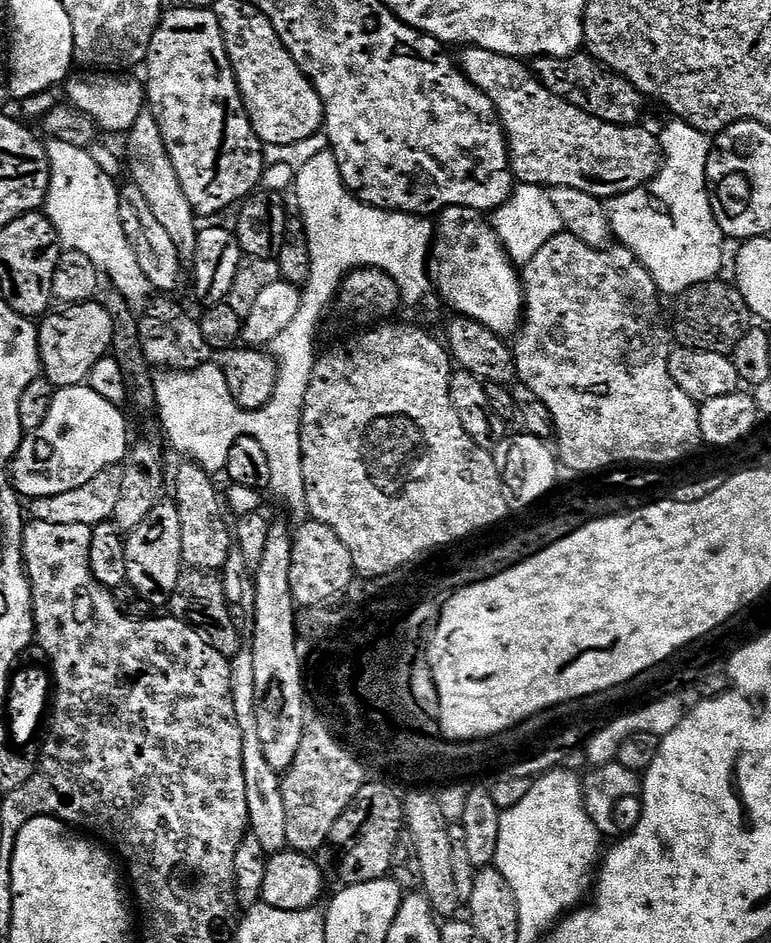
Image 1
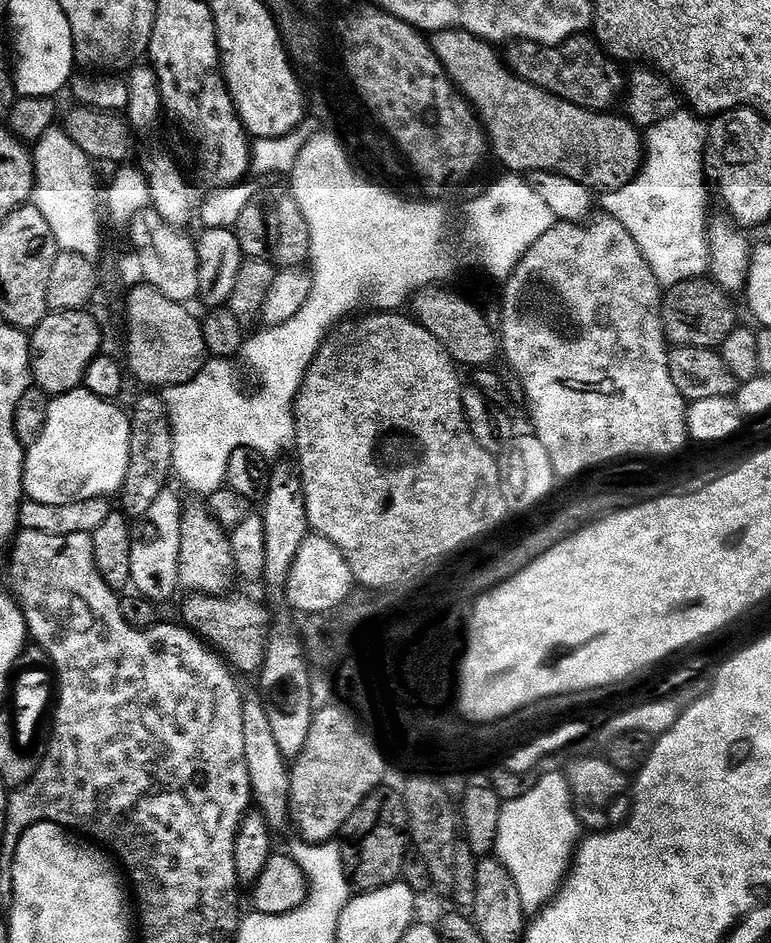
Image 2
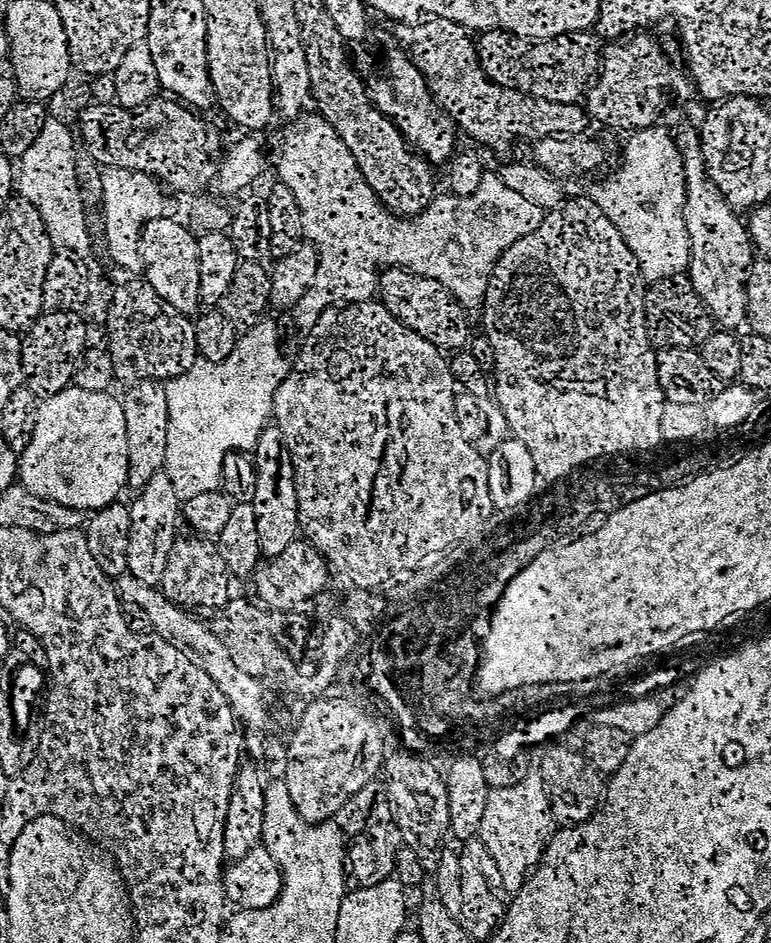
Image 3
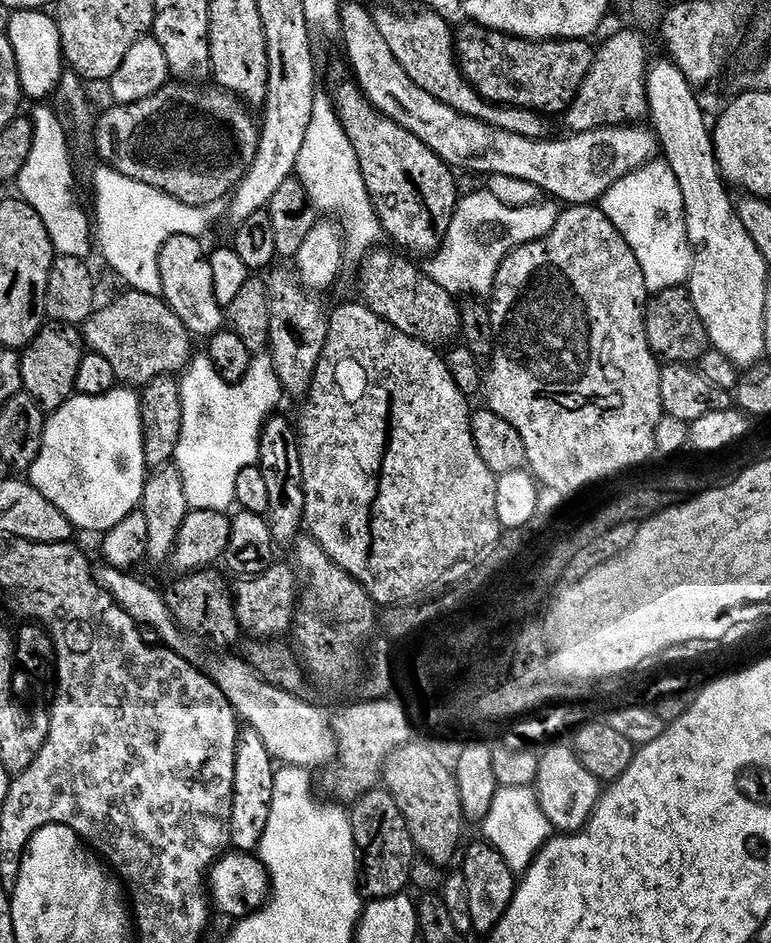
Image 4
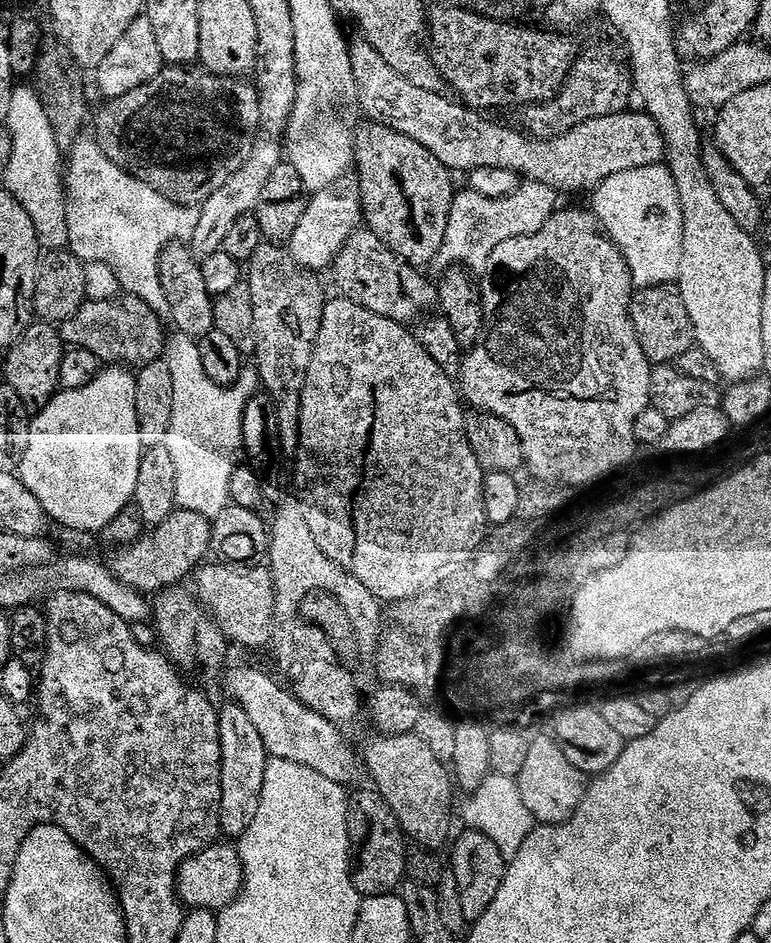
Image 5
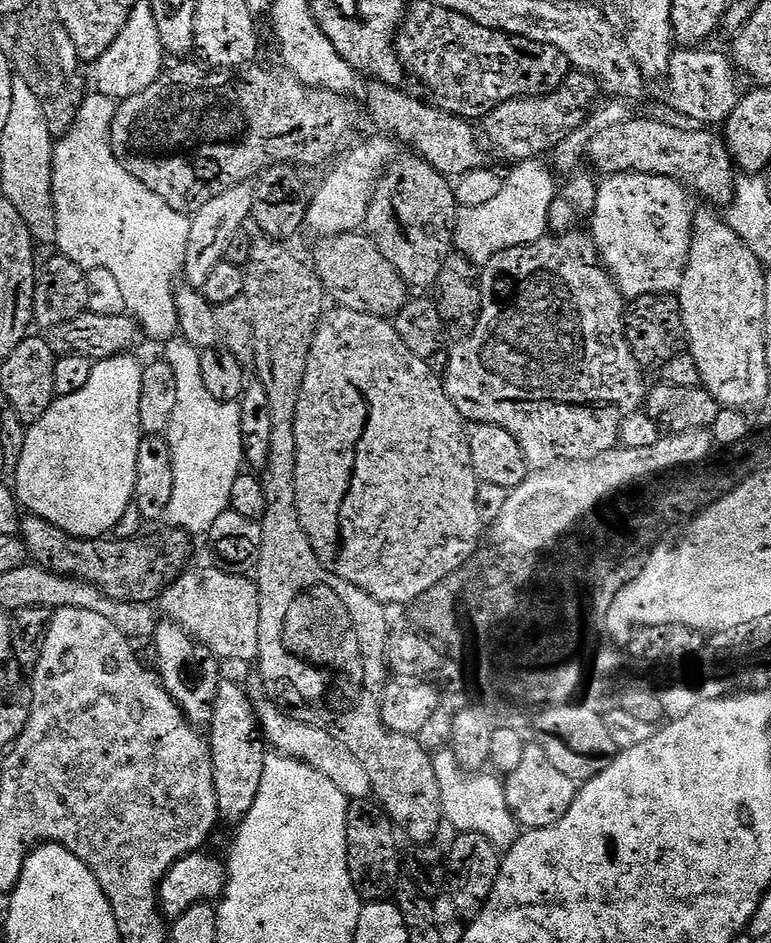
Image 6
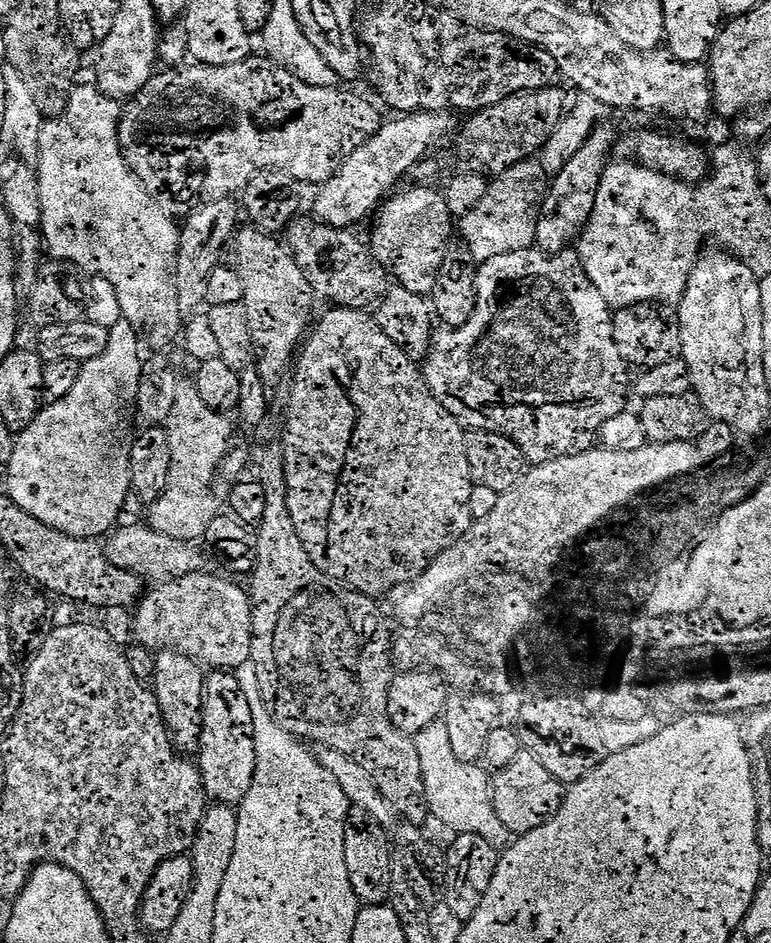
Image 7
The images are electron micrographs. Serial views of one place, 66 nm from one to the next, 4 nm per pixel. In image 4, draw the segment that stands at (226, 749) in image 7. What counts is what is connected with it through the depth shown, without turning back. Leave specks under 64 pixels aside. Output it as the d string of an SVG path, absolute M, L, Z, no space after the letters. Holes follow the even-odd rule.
M249 728L241 729L236 742L235 782L231 802L231 843L239 851L252 852L259 847L263 822L269 817L269 803L273 800L275 769L273 758L257 732Z

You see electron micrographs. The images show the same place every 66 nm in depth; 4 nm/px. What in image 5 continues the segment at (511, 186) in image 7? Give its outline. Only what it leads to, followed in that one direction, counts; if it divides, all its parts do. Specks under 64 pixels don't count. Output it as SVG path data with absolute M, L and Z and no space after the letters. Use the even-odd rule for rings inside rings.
M533 180L521 183L516 192L497 200L471 190L457 191L452 197L450 222L438 257L439 263L452 266L459 261L468 272L483 273L484 256L490 258L490 254L494 254L502 242L510 242L510 238L538 234L538 230L542 230L542 226L546 226L546 222L557 212L556 200L558 194L555 190ZM456 256L461 261L456 260Z

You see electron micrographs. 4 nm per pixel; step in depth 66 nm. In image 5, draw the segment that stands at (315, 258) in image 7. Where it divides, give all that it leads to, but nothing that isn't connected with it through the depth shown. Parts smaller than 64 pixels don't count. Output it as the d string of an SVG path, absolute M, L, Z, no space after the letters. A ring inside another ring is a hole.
M367 228L359 229L348 239L334 263L335 270L339 293L343 297L391 321L411 324L425 317L426 312L434 310L439 303L437 285L431 283L423 271L398 258Z

